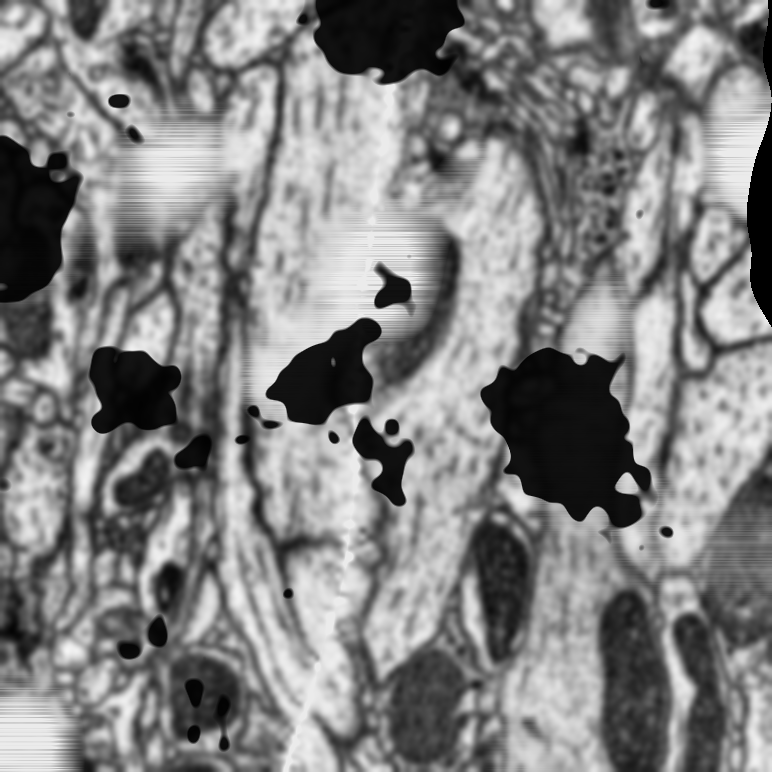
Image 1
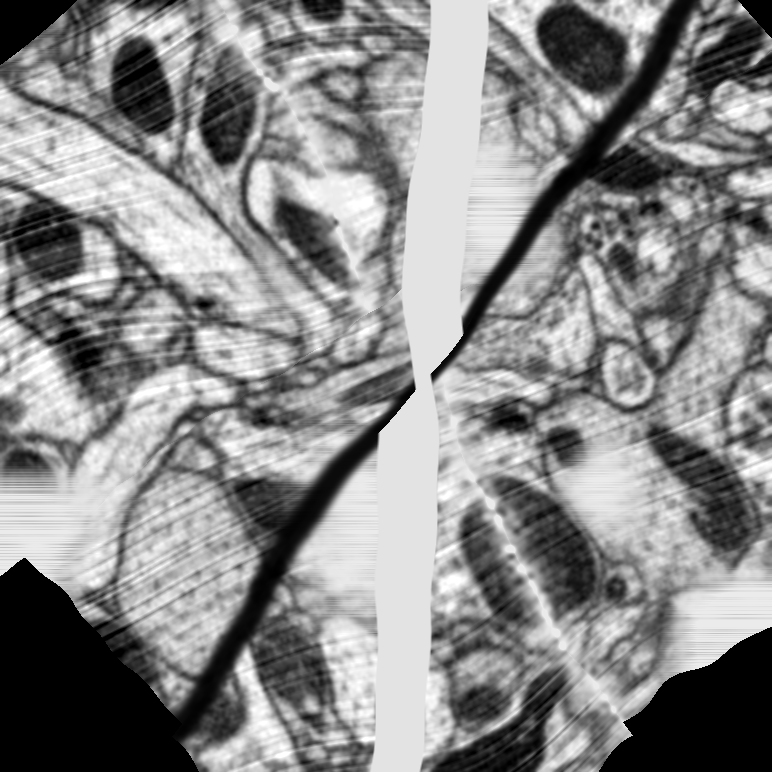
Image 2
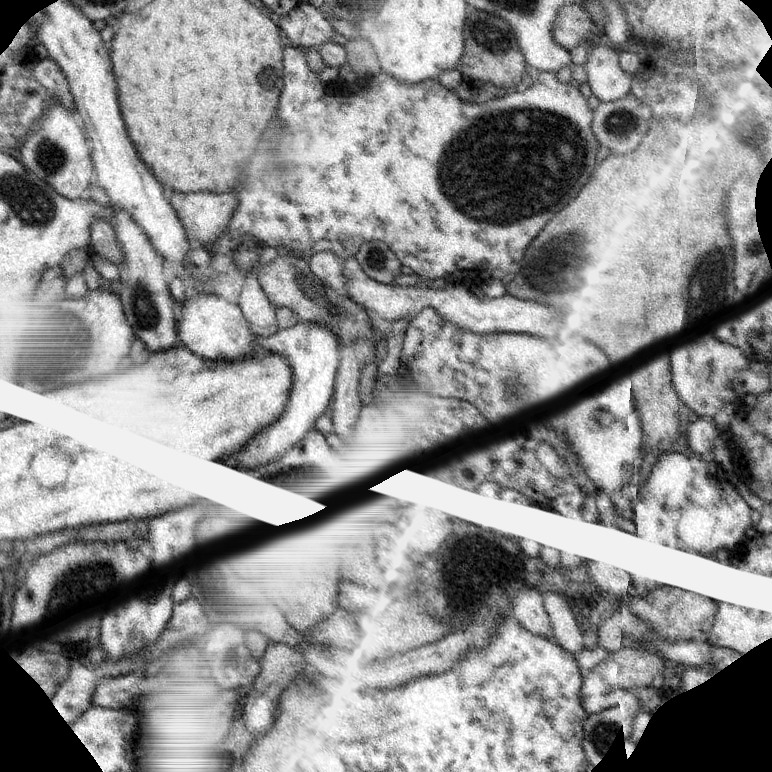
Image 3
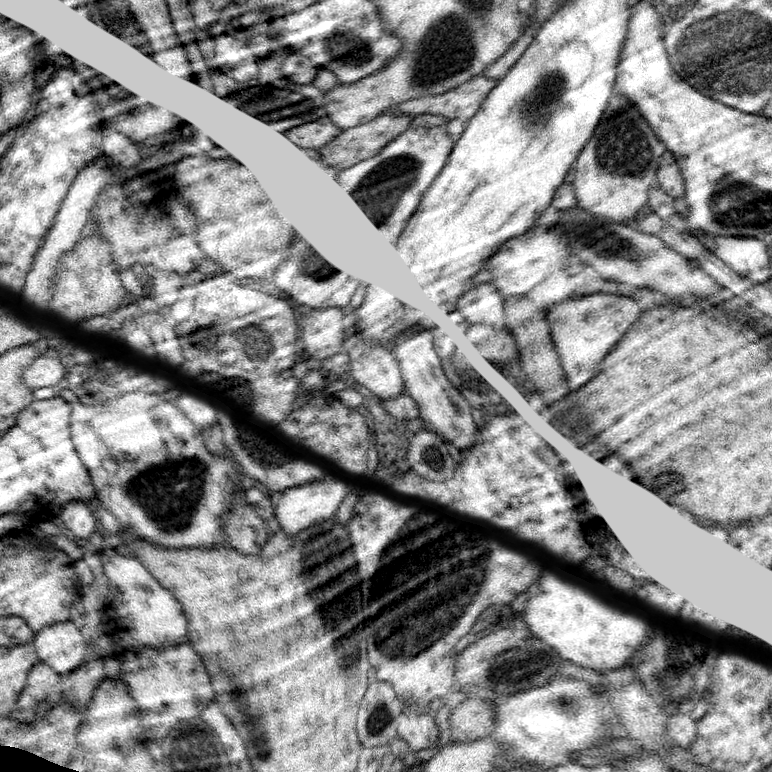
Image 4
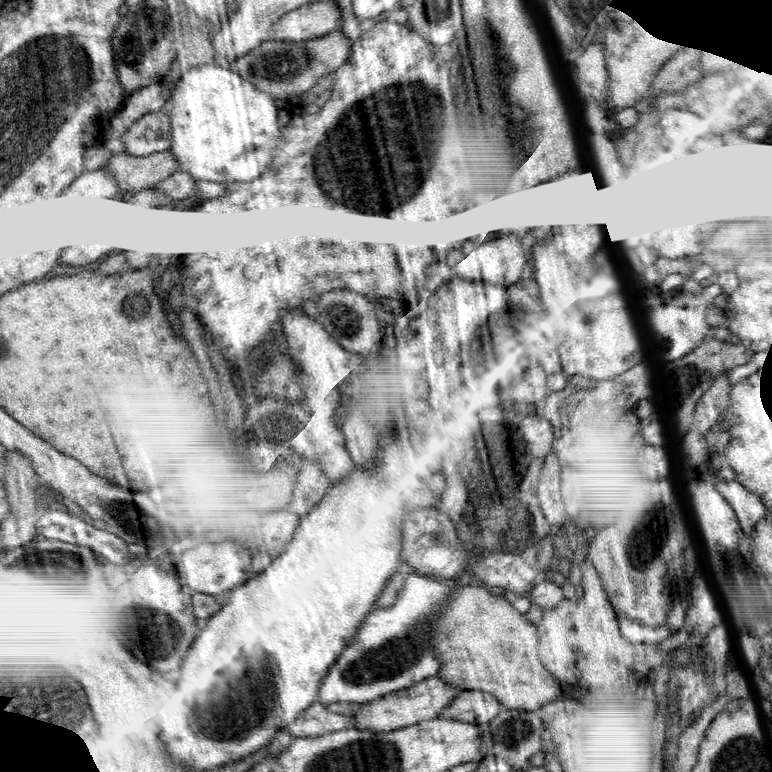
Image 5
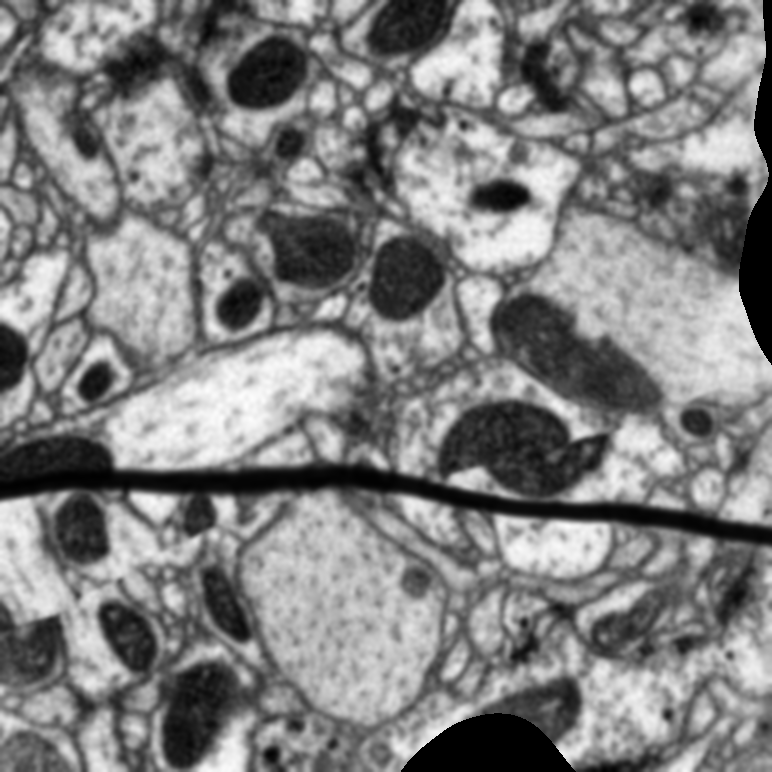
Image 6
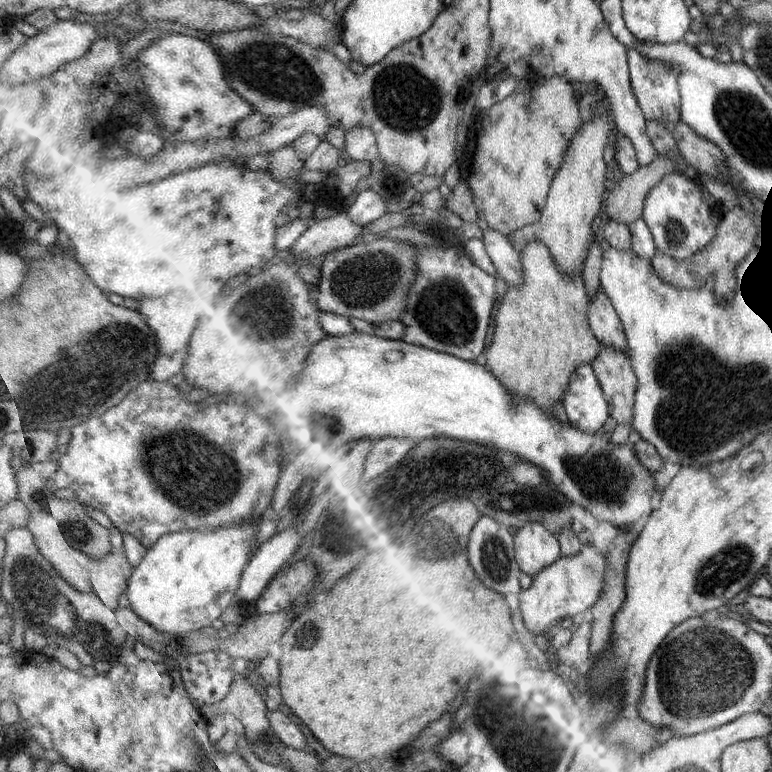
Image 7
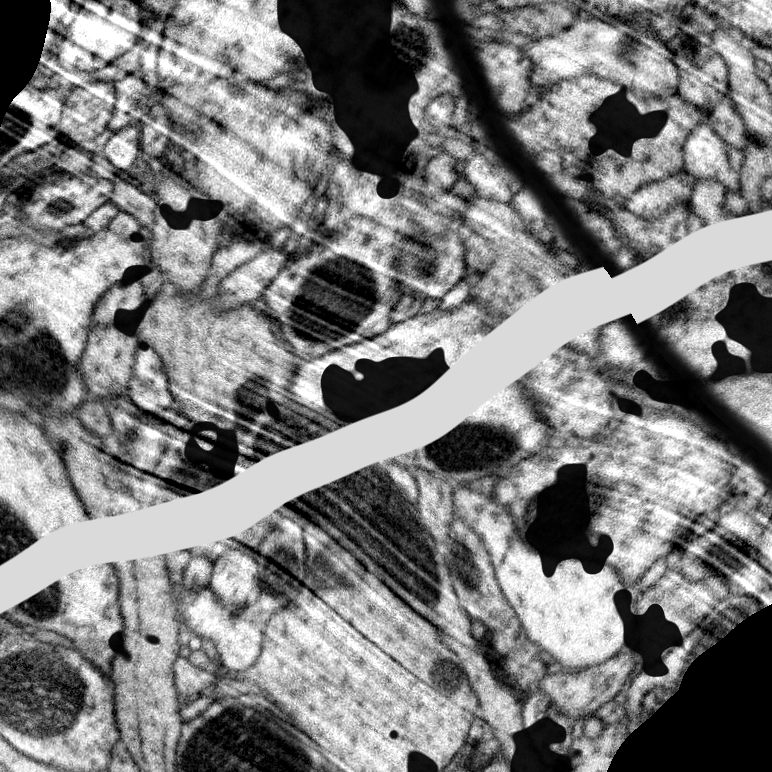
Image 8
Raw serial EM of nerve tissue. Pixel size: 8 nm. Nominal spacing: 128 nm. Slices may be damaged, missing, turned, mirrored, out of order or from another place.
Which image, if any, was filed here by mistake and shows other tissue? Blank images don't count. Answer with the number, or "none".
1

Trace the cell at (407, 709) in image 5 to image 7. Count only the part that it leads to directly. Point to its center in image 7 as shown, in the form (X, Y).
(615, 374)

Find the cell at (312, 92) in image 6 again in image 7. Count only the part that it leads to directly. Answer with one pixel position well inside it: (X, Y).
(361, 145)

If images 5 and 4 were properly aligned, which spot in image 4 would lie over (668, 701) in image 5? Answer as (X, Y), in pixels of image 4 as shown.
(44, 176)

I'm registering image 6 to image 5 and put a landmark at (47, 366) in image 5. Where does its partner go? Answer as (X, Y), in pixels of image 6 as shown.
(360, 674)

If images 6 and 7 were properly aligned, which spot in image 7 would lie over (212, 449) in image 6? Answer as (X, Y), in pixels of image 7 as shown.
(476, 442)

